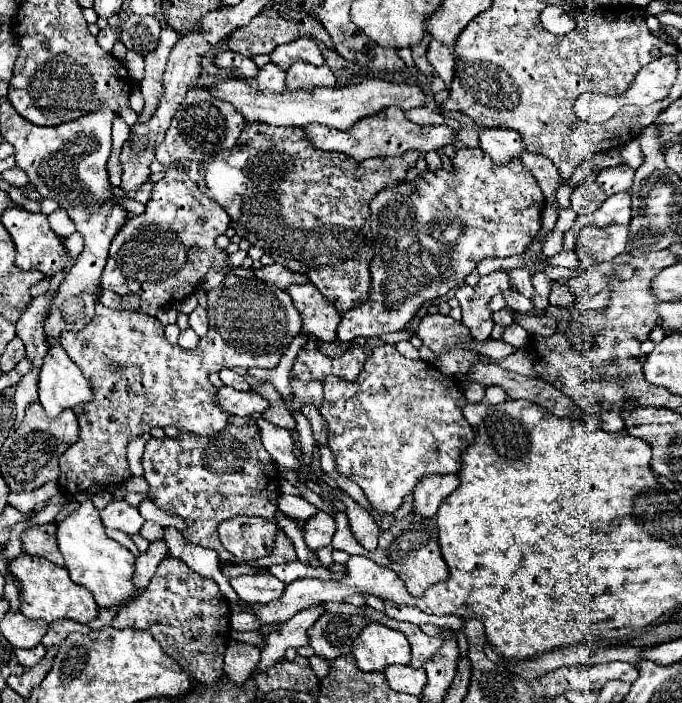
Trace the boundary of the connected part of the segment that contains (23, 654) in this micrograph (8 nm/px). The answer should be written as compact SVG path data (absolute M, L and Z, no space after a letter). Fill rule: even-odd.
M36 645L32 649L16 649L16 659L20 659L20 665L28 669L28 667L36 665L44 657L44 653L46 653L44 645Z

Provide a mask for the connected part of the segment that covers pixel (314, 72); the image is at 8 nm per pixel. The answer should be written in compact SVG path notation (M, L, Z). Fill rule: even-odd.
M296 61L286 71L286 87L288 89L312 89L312 87L334 87L336 79L328 65L314 67L304 61Z

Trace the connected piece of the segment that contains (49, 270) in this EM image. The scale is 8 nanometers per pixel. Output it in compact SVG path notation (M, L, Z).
M14 205L12 209L4 211L2 223L4 223L6 231L10 233L10 237L14 239L16 265L20 269L36 269L36 271L42 271L44 275L52 277L54 273L58 273L60 269L66 267L68 253L66 253L66 249L62 249L60 237L50 229L48 217L44 213L30 213L28 209Z

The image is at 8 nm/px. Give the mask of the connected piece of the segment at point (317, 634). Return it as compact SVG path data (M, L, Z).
M324 613L308 631L310 647L326 661L342 657L344 653L348 655L352 651L354 639L366 625L368 619L364 615Z

